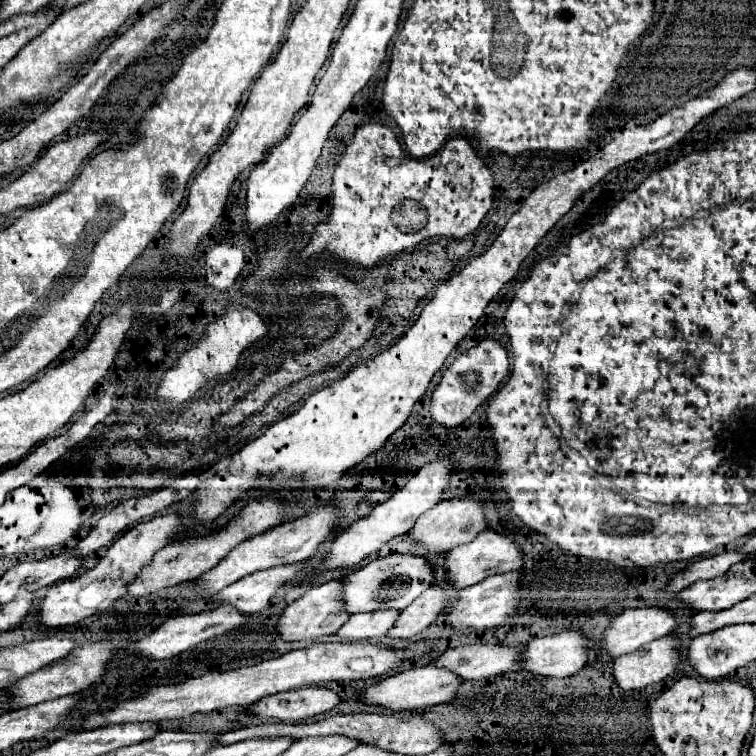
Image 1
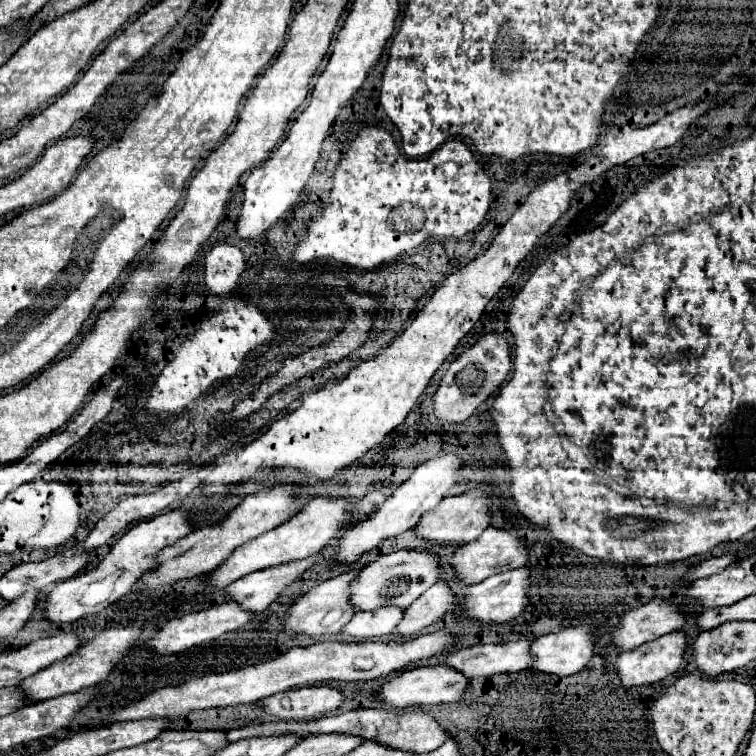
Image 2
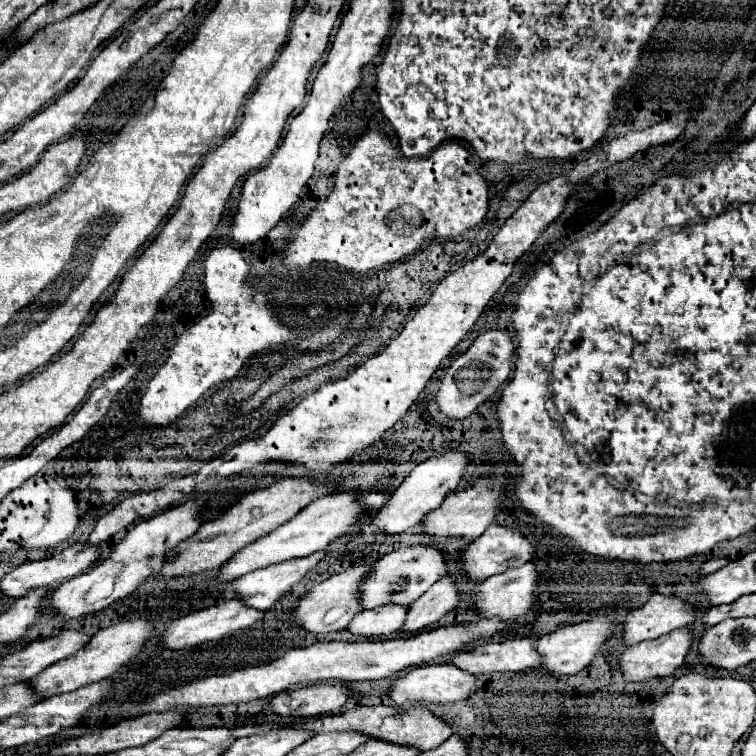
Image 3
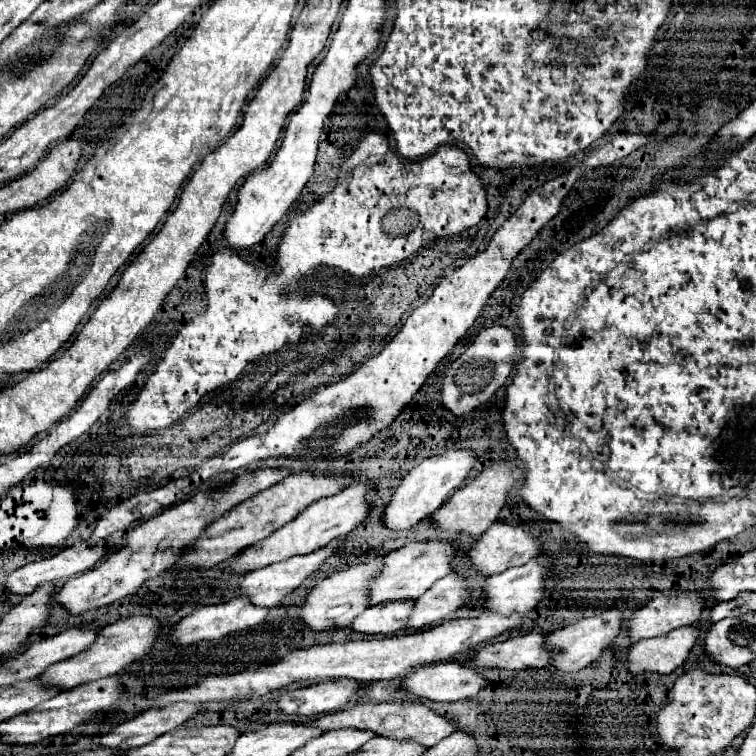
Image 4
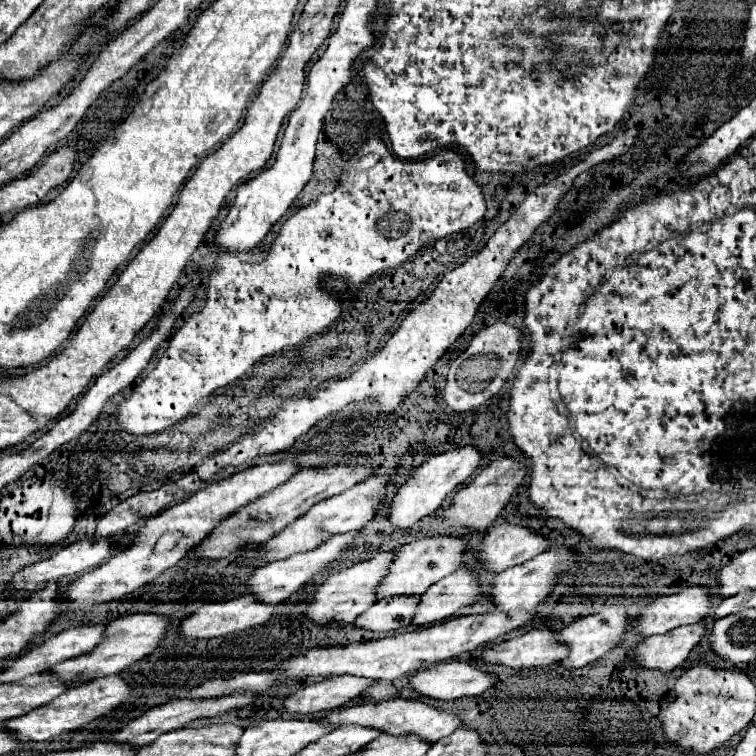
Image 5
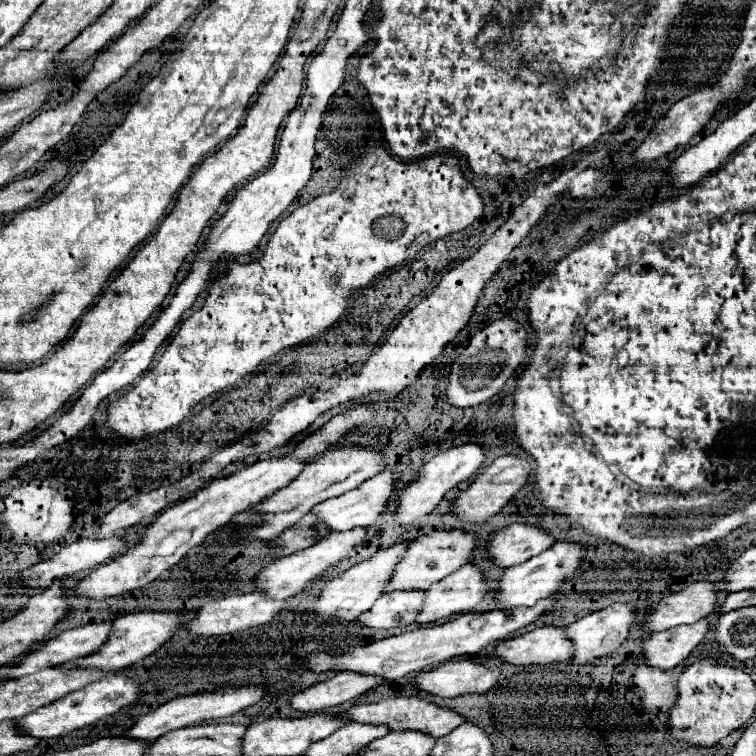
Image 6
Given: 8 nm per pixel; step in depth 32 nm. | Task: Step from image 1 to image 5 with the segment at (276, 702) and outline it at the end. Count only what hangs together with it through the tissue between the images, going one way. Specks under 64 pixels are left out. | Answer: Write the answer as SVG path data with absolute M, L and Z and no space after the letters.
M334 676L316 684L310 684L306 688L290 692L282 706L288 712L294 714L318 714L328 712L334 708L342 708L346 702L350 702L354 696L358 696L362 690L372 686L374 680L368 678L356 678L356 676Z

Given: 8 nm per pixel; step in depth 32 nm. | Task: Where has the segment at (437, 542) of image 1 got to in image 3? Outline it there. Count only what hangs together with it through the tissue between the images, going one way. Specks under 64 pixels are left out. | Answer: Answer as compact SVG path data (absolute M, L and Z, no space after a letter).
M486 476L476 480L476 484L468 490L450 494L444 498L444 502L428 512L428 516L424 516L422 520L422 532L430 534L430 536L440 536L440 538L466 538L466 540L474 540L478 538L492 522L498 510L498 504L504 496L504 484L508 480L502 476Z

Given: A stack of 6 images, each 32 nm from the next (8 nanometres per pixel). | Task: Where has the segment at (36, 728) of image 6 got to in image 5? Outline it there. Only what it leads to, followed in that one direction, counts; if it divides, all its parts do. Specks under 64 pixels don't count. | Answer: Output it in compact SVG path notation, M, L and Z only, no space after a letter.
M118 674L112 676L104 676L98 680L90 680L86 684L80 684L68 692L64 692L64 696L50 700L48 704L42 704L40 708L34 708L32 712L12 718L6 724L2 724L2 728L8 728L18 740L32 740L32 742L40 742L40 740L50 740L60 736L62 732L72 732L82 728L84 724L106 716L108 712L112 712L120 702L124 702L130 696L130 686L128 682L124 682Z

